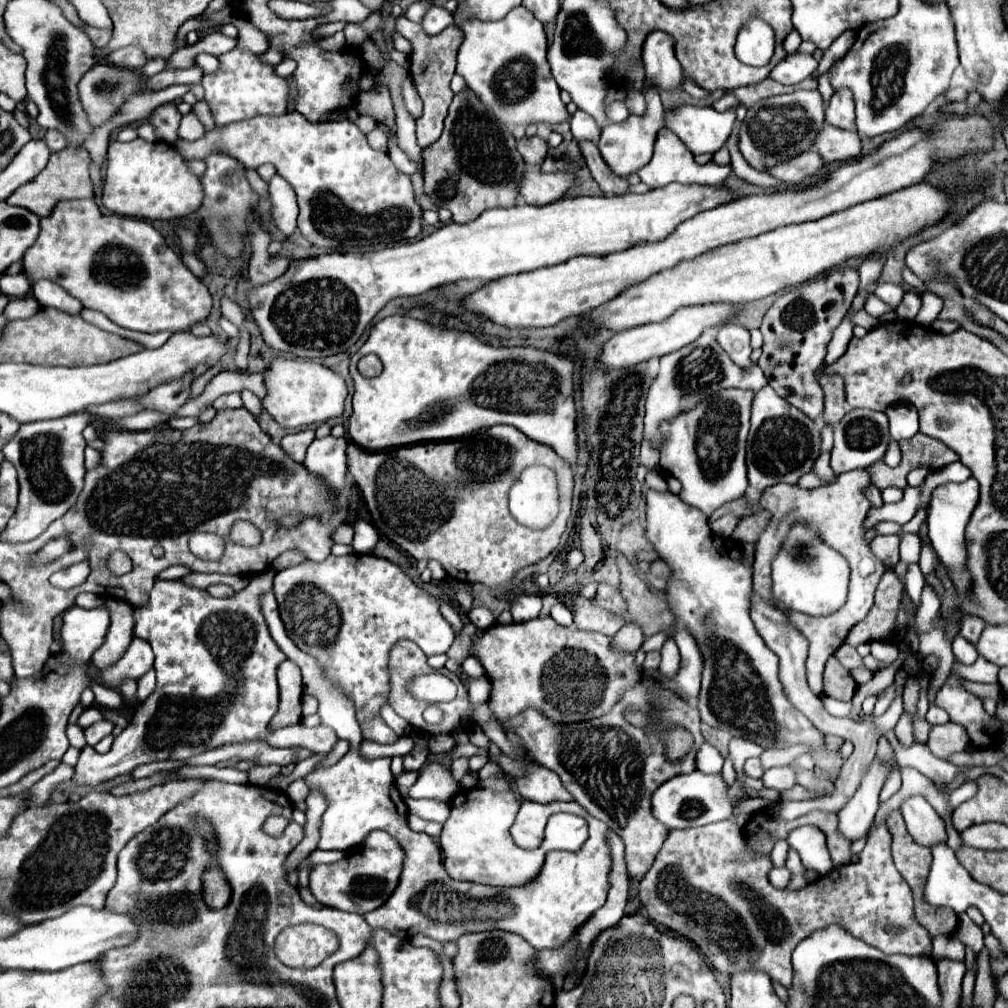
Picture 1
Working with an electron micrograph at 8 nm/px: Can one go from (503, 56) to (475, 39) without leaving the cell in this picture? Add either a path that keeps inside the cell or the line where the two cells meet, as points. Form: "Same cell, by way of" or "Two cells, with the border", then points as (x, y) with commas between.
Same cell, by way of (492, 44)

